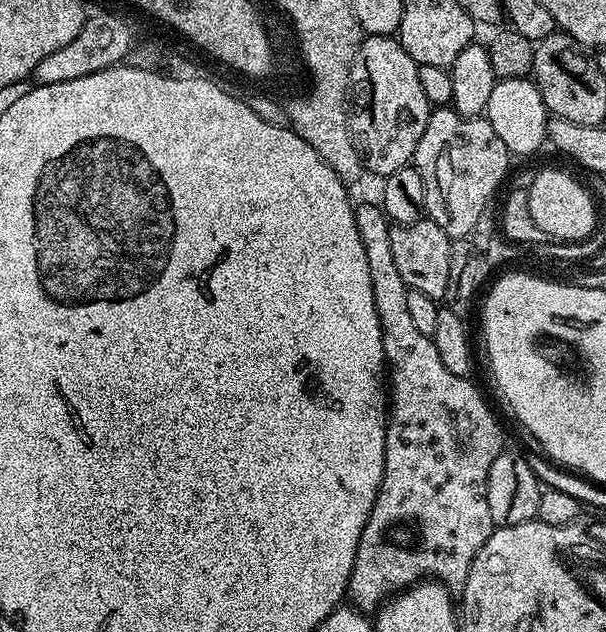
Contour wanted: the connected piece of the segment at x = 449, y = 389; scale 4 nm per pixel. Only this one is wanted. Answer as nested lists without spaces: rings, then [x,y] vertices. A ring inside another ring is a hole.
[[[375,204],[354,205],[355,221],[357,222],[357,234],[361,234],[361,246],[365,246],[365,259],[369,261],[369,278],[373,278],[373,302],[377,306],[377,318],[381,322],[381,334],[383,335],[383,359],[389,369],[389,415],[387,418],[387,433],[385,434],[385,470],[381,478],[379,493],[375,499],[373,510],[369,514],[369,522],[365,522],[365,530],[361,534],[361,542],[357,546],[357,558],[351,571],[349,585],[349,600],[354,607],[364,614],[376,611],[384,602],[392,596],[410,588],[411,585],[420,583],[428,578],[443,584],[449,590],[462,589],[464,582],[469,578],[469,570],[473,566],[473,558],[481,550],[481,546],[487,544],[496,526],[489,514],[489,498],[487,497],[487,483],[489,482],[489,468],[493,466],[493,460],[505,450],[503,444],[503,428],[499,425],[497,417],[491,413],[485,397],[479,393],[479,388],[466,376],[453,374],[453,370],[445,370],[445,362],[441,362],[441,354],[437,354],[437,346],[430,336],[421,334],[413,323],[407,305],[406,282],[397,271],[397,262],[393,262],[393,246],[389,243],[389,234],[393,224],[383,213],[382,207]]]

